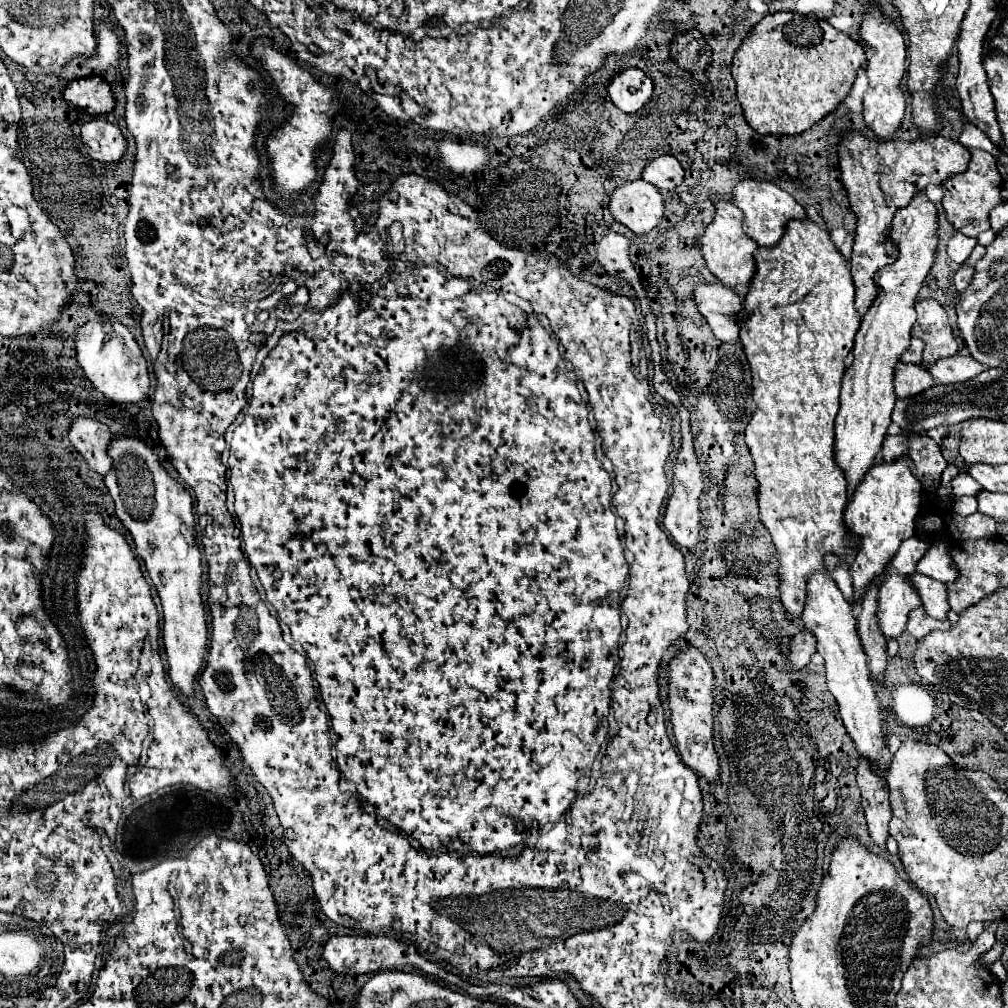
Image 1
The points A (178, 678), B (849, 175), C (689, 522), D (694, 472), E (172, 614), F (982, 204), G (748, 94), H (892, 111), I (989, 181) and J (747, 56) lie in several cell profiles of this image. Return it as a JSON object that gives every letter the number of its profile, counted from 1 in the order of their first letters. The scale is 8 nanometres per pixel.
{"A":1,"B":2,"C":3,"D":3,"E":1,"F":4,"G":5,"H":6,"I":4,"J":5}

